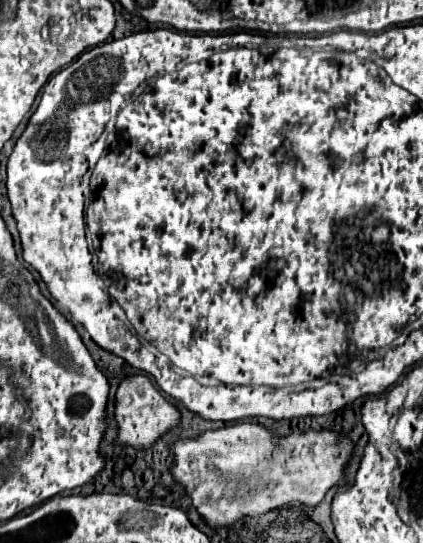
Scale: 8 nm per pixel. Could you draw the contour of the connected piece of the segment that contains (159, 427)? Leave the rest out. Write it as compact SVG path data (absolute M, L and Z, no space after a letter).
M126 376L116 390L114 418L118 424L116 444L132 446L136 450L148 450L160 436L164 436L172 426L180 422L180 410L176 410L176 406L172 406L168 400L164 400L146 376Z

